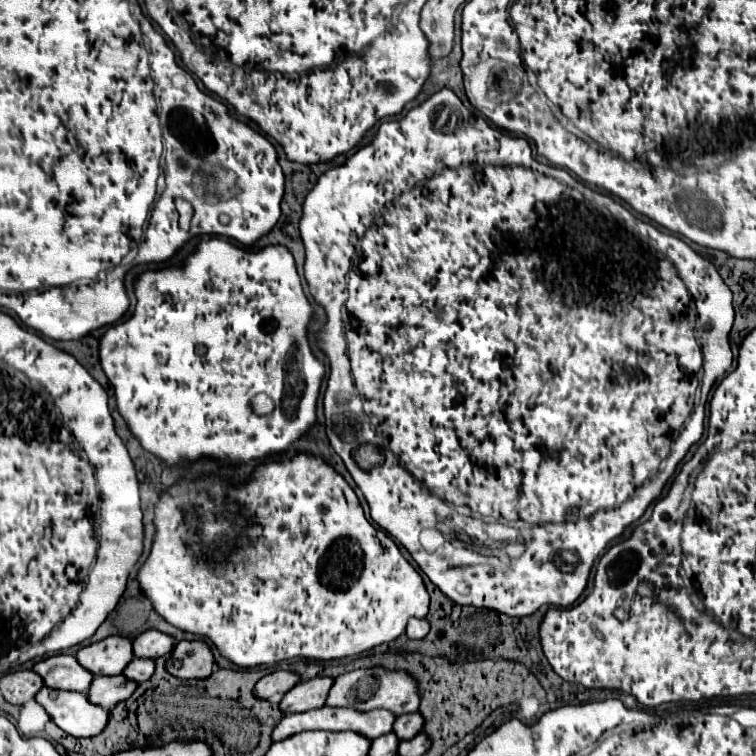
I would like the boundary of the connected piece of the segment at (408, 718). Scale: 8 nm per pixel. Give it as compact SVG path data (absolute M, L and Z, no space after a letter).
M410 713L410 715L402 715L394 721L394 735L404 741L404 739L410 739L414 735L418 735L422 729L422 717L418 713Z

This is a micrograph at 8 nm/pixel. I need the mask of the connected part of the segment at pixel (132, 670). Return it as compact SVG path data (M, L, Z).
M134 659L132 663L128 663L124 675L126 679L132 679L134 683L142 683L148 681L154 673L154 661L152 659Z

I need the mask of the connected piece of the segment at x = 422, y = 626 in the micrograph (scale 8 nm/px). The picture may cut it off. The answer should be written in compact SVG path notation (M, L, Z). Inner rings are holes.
M408 619L408 627L406 627L406 635L408 639L424 639L426 633L430 631L430 625L426 619Z

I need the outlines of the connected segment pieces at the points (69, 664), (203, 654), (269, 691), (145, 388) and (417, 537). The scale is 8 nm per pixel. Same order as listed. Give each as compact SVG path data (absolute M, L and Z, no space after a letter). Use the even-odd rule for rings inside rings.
M52 655L46 657L32 667L50 689L62 691L88 691L92 683L92 673L84 669L74 655Z
M180 641L166 659L166 671L178 679L206 679L212 673L212 665L212 651L202 641ZM172 657L182 661L180 669L172 667Z
M274 671L256 683L254 695L260 699L268 699L268 701L280 701L298 681L300 681L300 677L296 673Z
M212 237L212 239L200 241L196 253L192 253L188 257L184 269L172 267L172 269L160 269L160 271L144 271L136 279L136 297L138 297L136 307L156 307L158 309L156 315L152 315L152 319L150 319L150 313L138 315L138 317L132 315L130 321L116 325L116 327L110 327L106 331L106 335L100 339L100 363L102 363L102 369L106 371L110 383L116 389L116 401L118 401L120 415L126 419L130 431L138 437L138 441L142 443L142 447L146 451L154 453L156 457L160 457L162 461L166 461L172 467L190 465L204 455L210 455L216 459L228 459L230 463L240 465L240 463L248 463L248 461L256 461L256 459L266 459L272 453L282 453L294 441L298 441L300 433L304 433L306 429L310 429L314 425L314 421L316 421L316 399L318 399L320 383L324 377L324 365L320 359L316 359L312 355L310 345L308 345L306 323L312 317L312 305L310 305L308 297L304 295L300 277L296 273L294 257L288 253L288 249L266 247L258 253L250 253L242 247L228 243L226 239ZM256 393L266 393L274 401L274 411L270 415L264 415L264 417L254 415L254 411L250 407L250 399Z
M440 89L440 91L436 91L436 93L434 93L434 95L432 95L432 97L430 97L430 99L426 99L426 101L424 101L424 103L422 103L422 105L418 105L418 107L414 107L414 109L410 109L410 111L408 111L408 113L406 113L406 117L404 117L404 119L396 119L396 121L386 121L386 123L382 123L382 125L380 125L380 129L378 129L378 133L376 133L376 137L374 137L374 139L372 139L372 141L370 141L370 143L368 143L368 145L364 145L364 147L360 147L360 149L358 149L358 151L356 151L356 153L354 153L354 155L352 155L352 157L348 157L348 161L346 161L346 163L344 163L344 165L340 165L340 167L334 167L334 169L328 169L328 171L326 171L326 173L324 173L324 175L322 175L322 177L320 177L320 179L318 179L318 181L316 181L316 185L314 185L314 189L312 189L312 191L310 191L310 193L308 193L308 195L306 195L306 199L304 199L304 203L302 203L302 217L300 217L300 237L302 237L302 243L304 243L304 249L306 249L306 259L304 259L304 279L306 279L306 283L308 283L308 291L310 291L310 294L311 294L311 296L312 296L312 297L313 297L313 298L314 298L314 301L318 301L318 305L320 305L320 307L324 307L324 309L326 309L326 315L328 315L328 321L326 321L326 325L324 325L324 327L322 327L322 329L320 329L320 333L316 333L316 341L318 341L318 347L320 347L320 349L322 349L322 353L324 353L324 355L326 355L326 357L328 357L328 359L330 359L330 375L328 375L328 385L326 385L326 391L324 391L324 417L326 417L326 421L324 421L324 425L326 425L326 435L328 435L328 441L330 441L330 445L332 445L332 449L334 449L334 451L336 451L336 453L338 453L338 455L340 455L340 457L342 457L342 461L344 461L344 465L346 465L346 469L348 469L348 471L350 471L350 475L352 475L352 479L354 479L354 481L356 481L356 485L358 485L358 489L360 489L360 491L362 491L362 493L364 493L364 497L366 497L366 501L368 501L368 505L370 505L370 517L372 517L372 519L374 519L374 523L378 523L378 525L380 525L380 527L382 527L382 529L386 529L386 531L388 531L388 533L390 533L390 535L392 535L392 537L394 537L394 539L396 539L396 541L398 541L398 543L402 543L402 545L404 545L404 547L406 547L406 549L408 549L408 553L410 553L410 555L412 555L412 559L414 559L414 561L416 561L416 563L418 563L418 567L420 567L420 569L422 569L422 571L424 571L424 573L426 573L426 575L428 575L428 577L430 577L430 581L432 581L432 583L434 583L434 585L436 585L436 587L438 587L438 589L440 589L440 591L442 591L442 593L444 593L444 595L448 595L448 597L450 597L450 599L452 599L452 601L454 601L454 603L458 603L458 605L472 605L472 607L486 607L486 609L494 609L494 611L498 611L498 613L504 613L504 615L508 615L508 617L526 617L526 615L532 615L532 613L536 613L536 611L538 611L538 609L540 609L540 607L542 607L542 605L556 605L556 607L570 607L570 605L572 605L572 603L574 603L574 601L576 601L576 599L578 599L578 597L580 597L580 595L582 595L582 591L584 591L584 589L586 589L586 583L588 583L588 577L590 577L590 571L592 571L592 567L594 567L594 563L596 563L596 559L598 559L598 557L602 557L602 553L604 553L604 551L606 551L606 547L608 547L608 545L610 545L610 543L612 543L612 541L614 541L614 539L618 539L618 537L620 537L620 535L622 535L622 533L624 533L624 531L626 531L626 527L630 527L630 525L632 525L632 523L634 523L634 521L638 521L638 519L640 519L640 517L642 517L642 515L644 515L644 513L646 513L646 509L648 509L648 505L650 505L650 503L652 503L652 501L654 501L654 499L658 499L658 495L660 495L660 493L662 493L662 487L664 487L664 483L666 483L666 481L668 481L668 479L669 479L669 478L670 478L670 477L671 477L671 476L672 476L672 475L673 475L673 474L674 474L674 472L675 472L675 470L676 470L676 467L677 467L677 466L678 466L678 465L679 465L679 463L680 463L680 462L681 462L681 461L682 461L682 459L683 459L683 458L684 458L684 457L685 457L685 455L686 455L686 454L687 454L687 452L688 452L688 450L689 450L689 449L690 449L690 447L692 447L692 445L694 445L694 443L696 443L696 442L697 442L697 441L699 441L699 440L700 440L700 438L701 438L701 437L702 437L702 434L703 434L703 425L704 425L704 419L705 419L705 409L706 409L706 406L704 406L704 405L706 405L706 395L708 395L708 393L710 393L710 387L712 387L712 379L716 379L716 377L720 377L720 375L724 375L724 373L726 373L726 372L727 372L727 371L728 371L728 369L730 369L730 365L732 365L732 361L733 361L733 354L732 354L732 351L730 351L730 343L728 343L728 333L730 333L730 329L732 329L732 326L733 326L733 323L734 323L734 308L733 308L733 303L732 303L732 300L733 300L733 295L732 295L732 293L730 293L730 289L728 289L728 285L726 285L726 283L724 283L724 281L722 281L722 277L720 277L720 275L718 275L718 271L716 271L716 267L714 267L714 265L712 265L712 263L710 263L710 261L708 261L708 259L704 259L704 257L700 257L700 255L698 255L698 253L696 253L696 251L694 251L694 249L692 249L692 247L690 247L690 245L686 245L686 243L684 243L684 241L682 241L682 239L678 239L678 237L676 237L676 235L668 235L668 233L662 233L662 231L660 231L660 229L656 229L656 227L654 227L654 225L652 225L652 223L646 223L646 221L640 221L640 219L636 219L636 217L634 217L634 215L632 215L632 213L628 213L628 209L626 209L626 207L624 207L624 205L620 205L620 203L618 203L618 201L614 201L614 199L612 199L612 197L611 197L611 196L610 196L610 195L608 195L608 194L604 194L604 193L601 193L601 192L596 192L596 191L592 191L592 189L590 189L590 187L586 187L586 185L582 185L582 183L580 183L580 181L576 181L576 179L574 179L574 177L572 177L572 175L570 175L570 173L568 173L568 171L564 171L564 169L556 169L556 167L552 167L552 165L544 165L544 163L538 163L538 161L536 161L536 159L532 159L532 153L530 153L530 145L528 145L528 141L526 141L526 139L522 139L522 137L512 137L512 135L504 135L504 133L500 133L500 129L496 129L496 127L490 127L490 125L488 125L488 121L486 121L486 119L484 119L484 117L482 117L482 115L474 115L474 113L472 113L472 111L470 111L470 109L466 109L466 107L464 107L464 105L462 105L462 101L460 101L460 99L458 99L458 97L456 97L456 93L454 93L454 91L452 91L452 89ZM688 295L692 295L692 307L694 307L694 315L692 315L692 313L690 313L690 315L688 315ZM700 369L702 369L702 371L704 371L704 375L702 375L702 385L700 385L700 389L701 389L701 398L700 398L700 404L698 404L698 405L697 405L697 406L696 406L696 407L694 407L694 399L696 399L696 387L698 387L698 383L700 383L700 381L698 381L698 373L700 373ZM364 445L372 445L372 447L380 447L380 455L382 455L382 459L380 459L380 463L376 463L376 465L370 465L370 467L362 467L362 465L360 465L360 461L358 461L358 457L360 457L360 455L358 455L358 451L360 451L360 447L364 447ZM586 475L598 475L598 493L594 493L594 495L590 495L590 497L586 497L586 507L582 507L582 479L586 479Z

